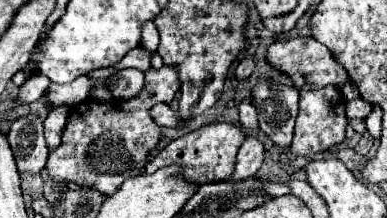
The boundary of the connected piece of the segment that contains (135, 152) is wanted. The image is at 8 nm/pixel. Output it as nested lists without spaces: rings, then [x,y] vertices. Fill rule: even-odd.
[[[163,66],[159,70],[149,68],[145,72],[143,92],[131,100],[111,100],[101,102],[89,98],[71,108],[67,126],[63,130],[61,146],[49,152],[45,170],[49,178],[61,184],[75,182],[79,186],[95,188],[109,196],[131,176],[143,172],[147,162],[147,152],[159,142],[161,128],[151,120],[149,108],[157,102],[169,104],[179,90],[179,72],[173,66]]]

